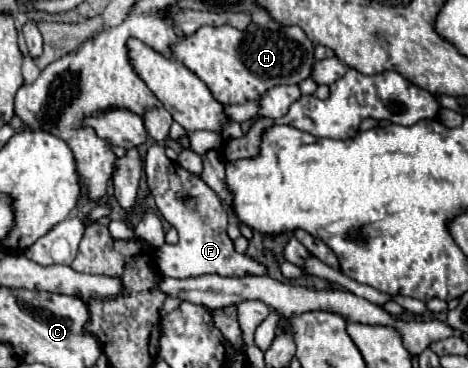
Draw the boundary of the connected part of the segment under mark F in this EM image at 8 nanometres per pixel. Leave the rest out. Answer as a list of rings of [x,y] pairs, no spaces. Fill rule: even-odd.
[[[153,144],[145,156],[145,174],[149,192],[155,198],[155,204],[163,218],[177,230],[179,242],[175,246],[159,246],[155,252],[155,262],[163,276],[171,278],[189,278],[203,274],[219,276],[265,276],[267,268],[239,254],[233,248],[233,240],[227,236],[227,208],[219,196],[201,180],[199,174],[191,174],[177,162],[171,162],[165,156],[165,148]]]

